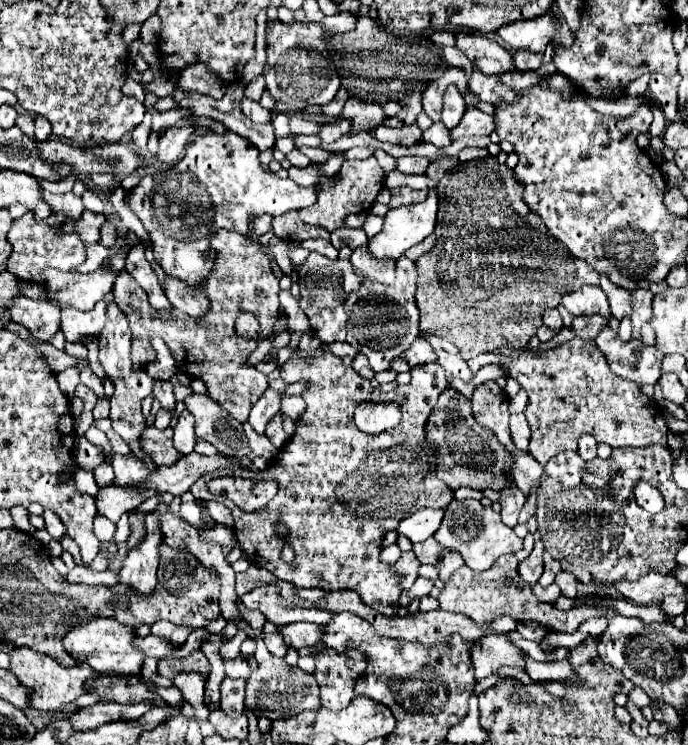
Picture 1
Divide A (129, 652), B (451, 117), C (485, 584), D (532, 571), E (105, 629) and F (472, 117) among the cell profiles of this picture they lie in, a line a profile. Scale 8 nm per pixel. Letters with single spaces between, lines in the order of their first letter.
A E
B
C
D
F

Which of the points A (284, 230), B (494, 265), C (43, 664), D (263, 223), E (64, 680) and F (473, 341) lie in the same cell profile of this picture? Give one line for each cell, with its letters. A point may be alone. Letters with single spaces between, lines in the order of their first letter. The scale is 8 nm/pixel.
A
B F
C E
D

